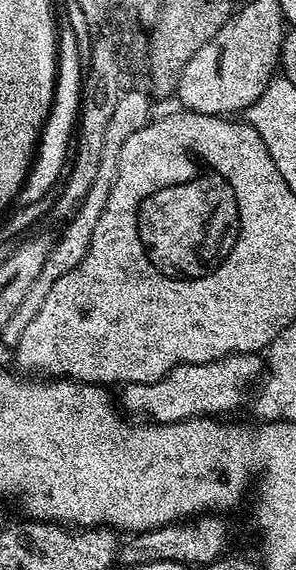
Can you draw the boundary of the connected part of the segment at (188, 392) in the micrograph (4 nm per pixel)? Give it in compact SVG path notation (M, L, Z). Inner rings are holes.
M235 352L209 363L182 363L174 366L162 378L149 384L123 385L124 400L137 412L137 417L152 422L173 424L195 416L215 417L220 412L242 405L248 398L246 386L266 368L261 353Z

